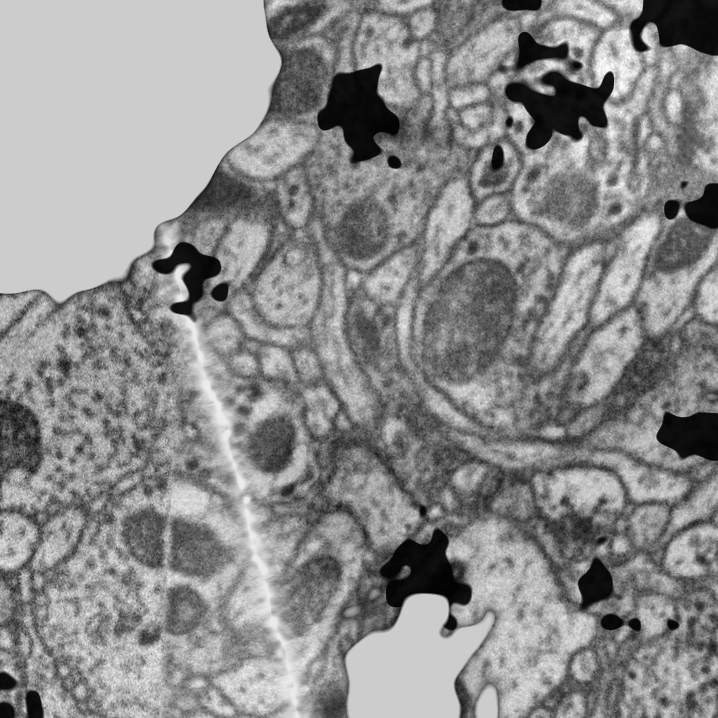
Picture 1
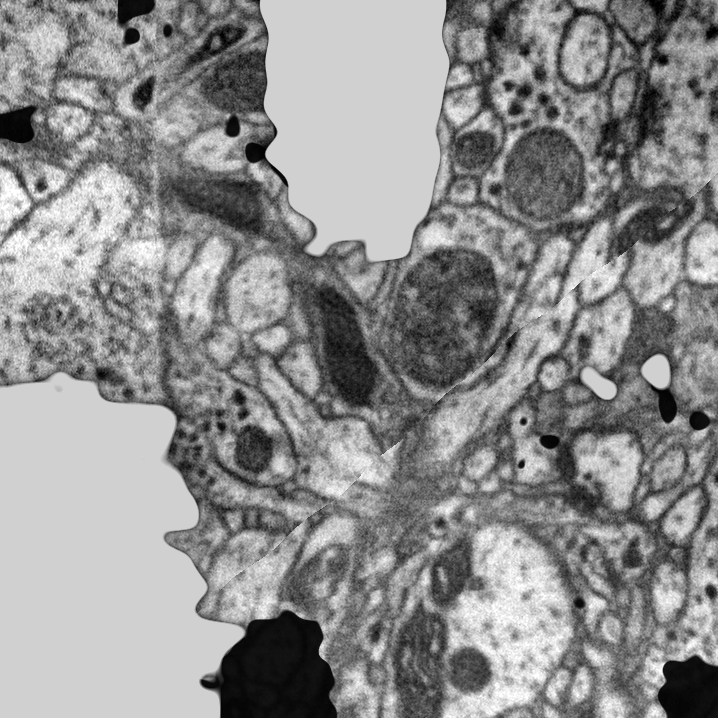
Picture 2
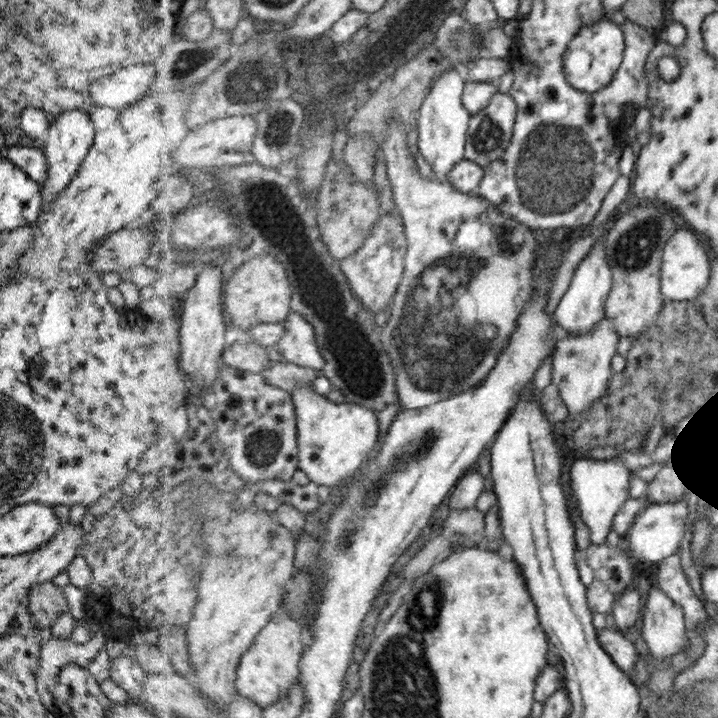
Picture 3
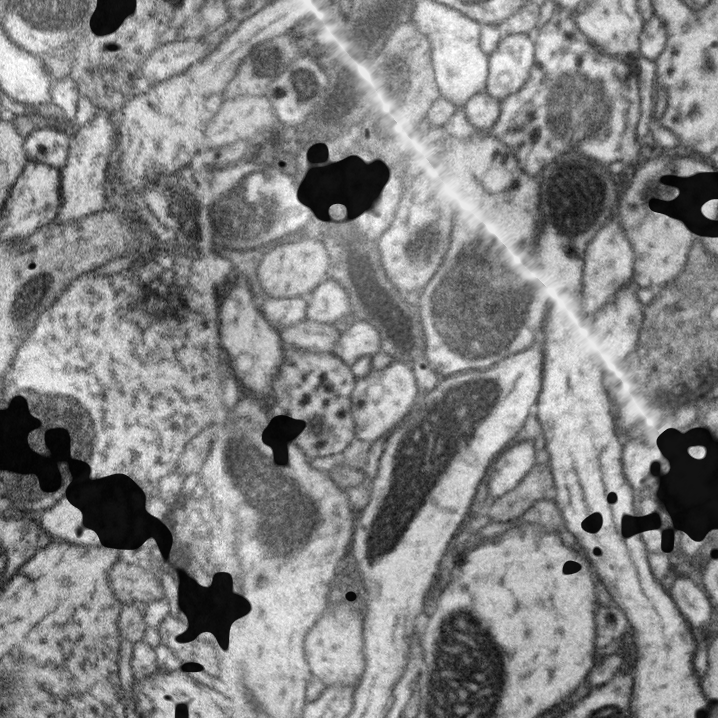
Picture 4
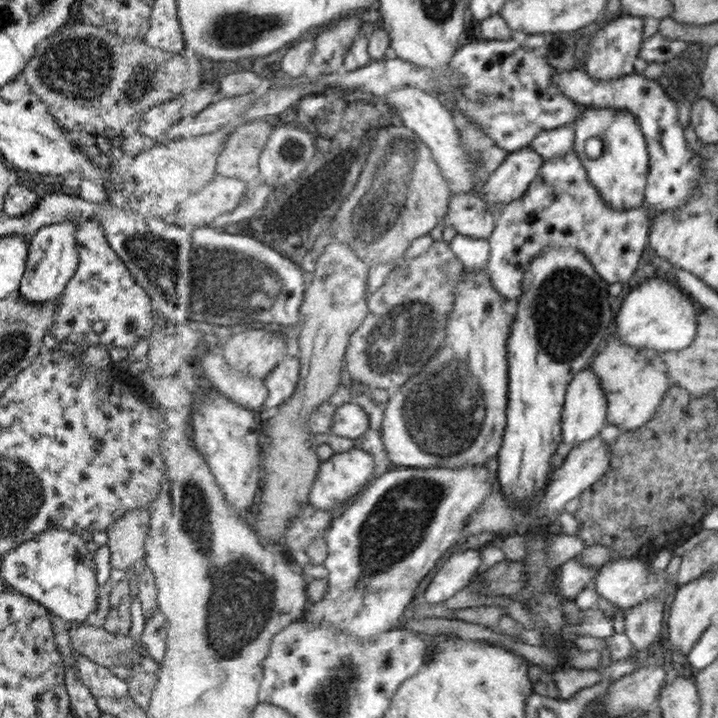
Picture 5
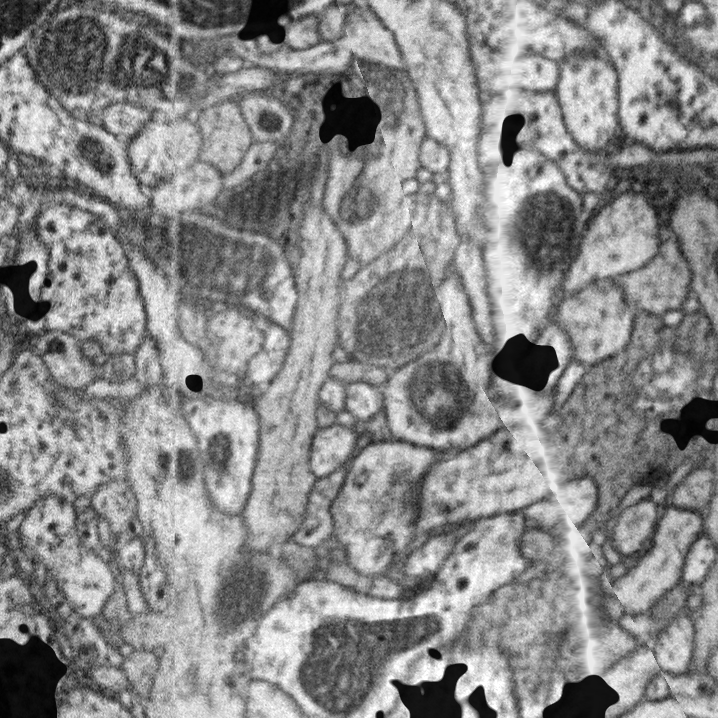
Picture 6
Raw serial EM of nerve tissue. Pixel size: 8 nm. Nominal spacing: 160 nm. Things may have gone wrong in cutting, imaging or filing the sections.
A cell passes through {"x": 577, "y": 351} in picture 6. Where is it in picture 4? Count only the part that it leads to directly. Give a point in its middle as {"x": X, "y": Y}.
{"x": 663, "y": 243}

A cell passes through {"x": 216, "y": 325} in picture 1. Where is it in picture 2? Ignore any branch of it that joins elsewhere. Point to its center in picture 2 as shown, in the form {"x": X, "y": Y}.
{"x": 224, "y": 346}

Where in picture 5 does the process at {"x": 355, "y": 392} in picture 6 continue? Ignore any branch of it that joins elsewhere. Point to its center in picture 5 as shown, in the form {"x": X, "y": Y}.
{"x": 351, "y": 421}

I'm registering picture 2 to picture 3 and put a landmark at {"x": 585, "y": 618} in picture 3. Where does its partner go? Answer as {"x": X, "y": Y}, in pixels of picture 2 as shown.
{"x": 596, "y": 609}

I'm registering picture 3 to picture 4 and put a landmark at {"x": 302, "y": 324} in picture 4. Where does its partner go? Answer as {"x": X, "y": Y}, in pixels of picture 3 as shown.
{"x": 257, "y": 354}

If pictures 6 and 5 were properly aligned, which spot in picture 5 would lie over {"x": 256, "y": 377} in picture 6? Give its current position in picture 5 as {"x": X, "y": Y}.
{"x": 262, "y": 400}

